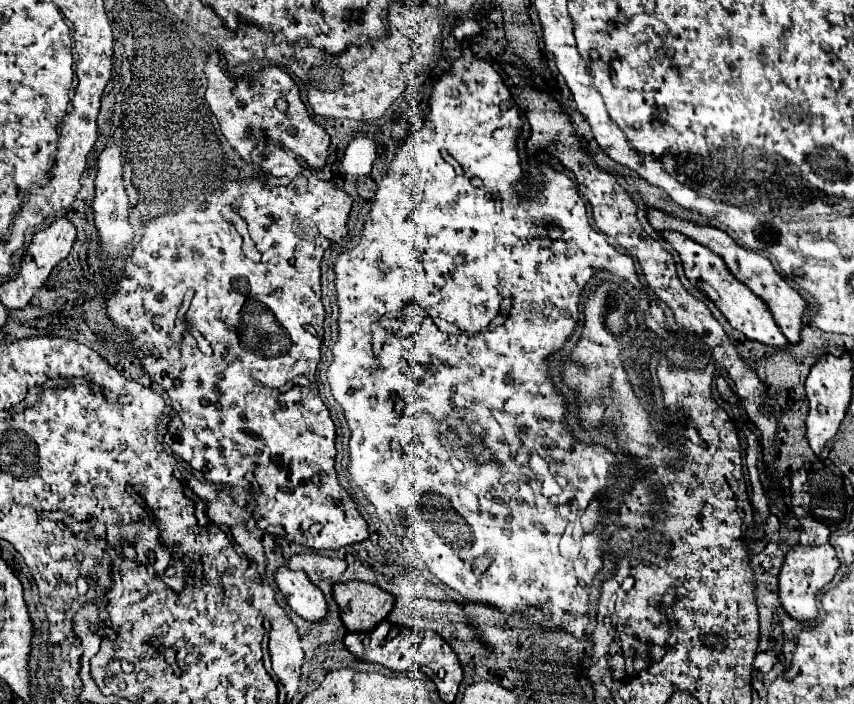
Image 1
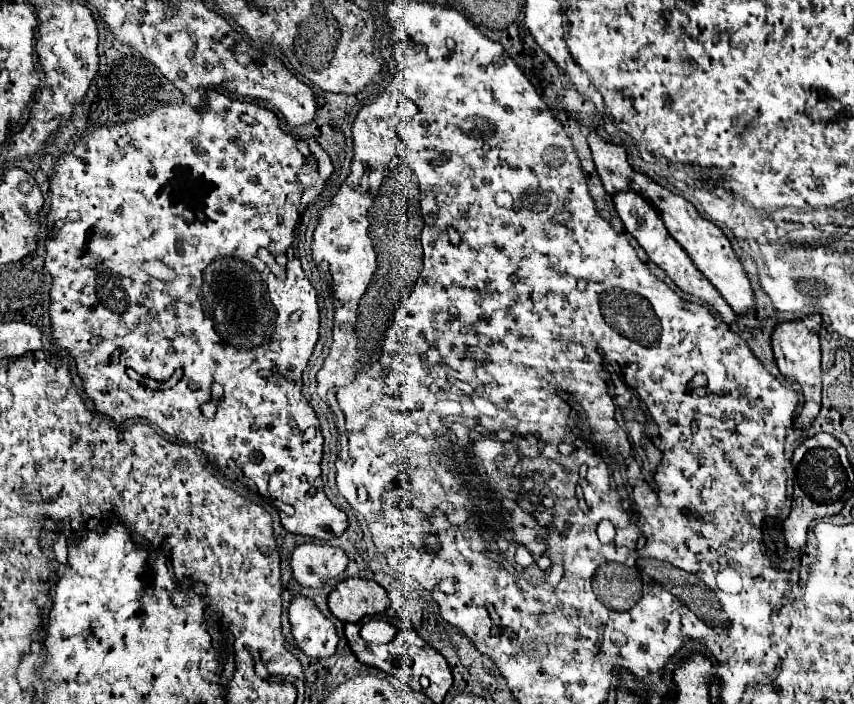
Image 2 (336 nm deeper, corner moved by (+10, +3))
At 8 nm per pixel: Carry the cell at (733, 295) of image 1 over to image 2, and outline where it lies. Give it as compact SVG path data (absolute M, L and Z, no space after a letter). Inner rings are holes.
M620 191L616 193L614 197L614 205L616 205L616 211L618 211L618 217L622 219L626 231L640 243L640 247L648 253L650 261L656 263L660 269L664 269L664 273L688 295L694 295L702 301L706 301L720 317L724 323L732 323L736 319L734 311L730 309L730 305L722 299L722 295L716 291L716 287L694 267L694 263L690 261L688 253L672 239L672 235L666 231L664 223L658 219L658 213L652 209L652 205L648 205L648 201L644 201L644 197L638 197L636 193L632 191Z

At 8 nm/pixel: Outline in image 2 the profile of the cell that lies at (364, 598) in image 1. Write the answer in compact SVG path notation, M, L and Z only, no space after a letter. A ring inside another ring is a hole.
M344 579L328 595L332 615L344 623L358 623L366 615L380 615L390 607L390 599L376 581L370 579Z

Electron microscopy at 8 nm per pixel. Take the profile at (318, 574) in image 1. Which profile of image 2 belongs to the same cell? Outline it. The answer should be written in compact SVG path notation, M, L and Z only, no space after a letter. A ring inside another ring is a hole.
M304 543L292 553L292 573L302 587L322 587L328 579L340 575L348 557L340 547L322 543Z

